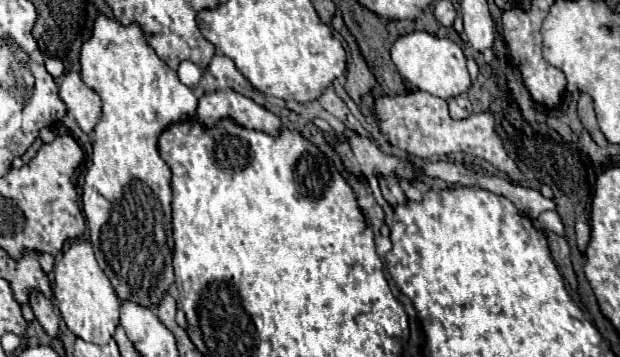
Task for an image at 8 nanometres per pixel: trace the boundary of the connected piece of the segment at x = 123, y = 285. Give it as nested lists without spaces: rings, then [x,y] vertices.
[[[98,17],[92,37],[82,45],[80,65],[82,81],[102,99],[102,119],[94,129],[92,167],[86,173],[82,193],[82,209],[90,229],[90,243],[98,265],[110,279],[118,299],[132,301],[142,307],[154,307],[160,305],[162,297],[174,283],[170,167],[158,155],[156,139],[168,125],[194,117],[198,99],[192,89],[178,79],[178,73],[170,69],[154,53],[154,49],[150,49],[138,25],[126,27],[116,19]]]

